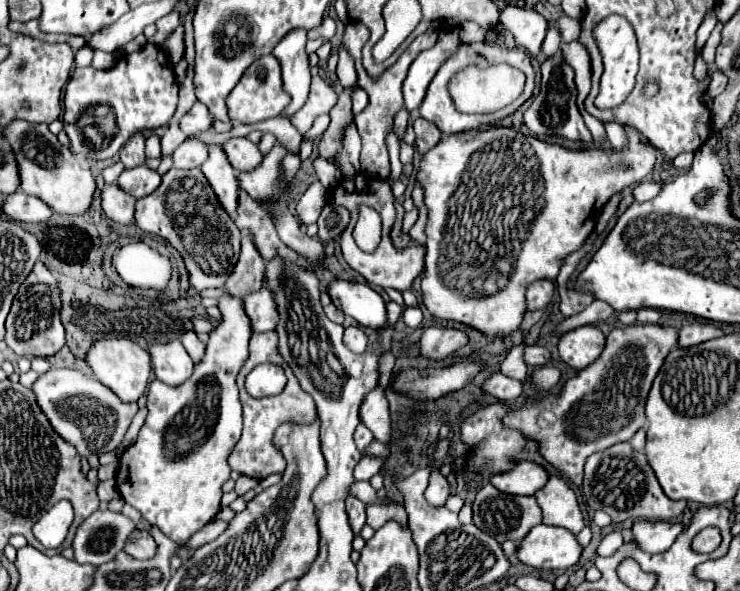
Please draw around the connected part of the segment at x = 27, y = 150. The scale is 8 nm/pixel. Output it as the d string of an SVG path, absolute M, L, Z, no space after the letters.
M11 122L5 128L5 138L13 146L17 154L17 162L21 166L21 190L25 194L41 198L53 212L79 216L87 214L95 194L95 178L91 170L81 168L71 154L69 148L61 146L55 134L45 124L31 124L31 122Z

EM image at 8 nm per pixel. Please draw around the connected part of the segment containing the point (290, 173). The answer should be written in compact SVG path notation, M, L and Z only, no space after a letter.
M287 154L287 158L283 160L285 178L287 178L287 180L293 180L295 174L297 174L297 170L299 170L299 166L301 166L301 158L299 157L299 154Z

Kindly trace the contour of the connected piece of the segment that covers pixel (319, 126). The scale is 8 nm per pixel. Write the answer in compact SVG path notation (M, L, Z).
M329 114L320 115L314 121L310 130L303 135L302 141L308 141L308 140L314 141L315 138L320 137L321 134L323 134L323 132L327 129L329 123L330 123Z

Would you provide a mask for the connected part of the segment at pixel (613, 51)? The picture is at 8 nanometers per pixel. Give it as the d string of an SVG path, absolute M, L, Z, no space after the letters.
M607 16L593 28L593 38L599 46L599 52L603 56L603 76L601 76L601 88L595 98L595 106L601 110L611 110L617 108L627 100L635 86L635 74L637 74L637 64L639 64L639 50L633 40L633 28L623 16Z

